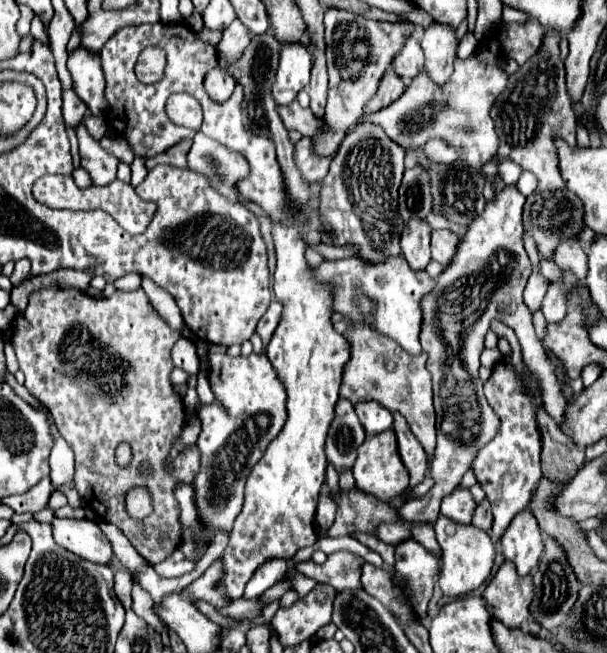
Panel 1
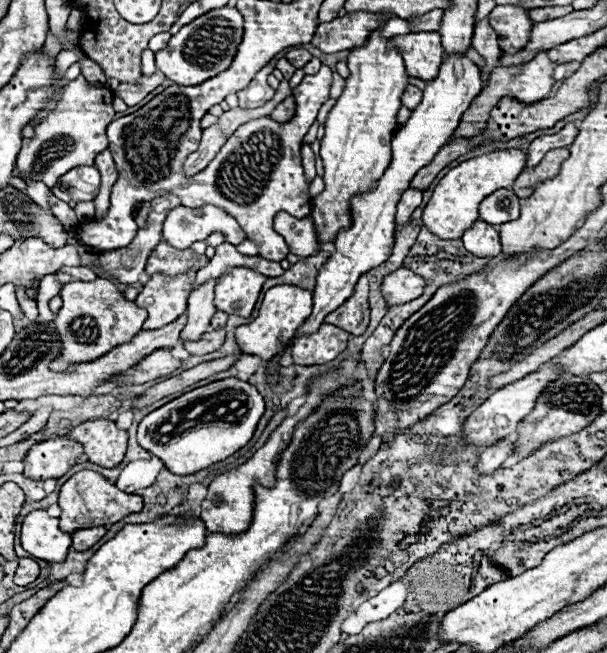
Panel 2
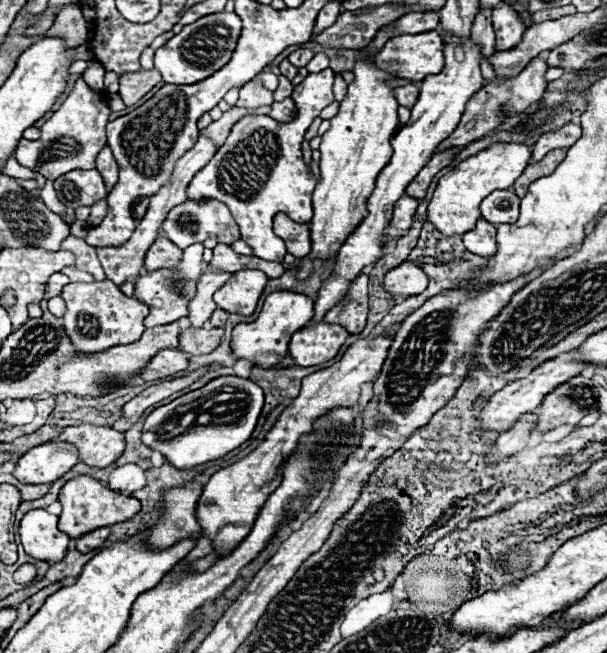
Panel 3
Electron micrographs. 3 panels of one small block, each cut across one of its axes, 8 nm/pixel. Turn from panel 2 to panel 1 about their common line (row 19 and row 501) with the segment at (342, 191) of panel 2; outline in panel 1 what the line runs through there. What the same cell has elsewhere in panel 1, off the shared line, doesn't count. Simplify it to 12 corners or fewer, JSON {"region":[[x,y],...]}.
{"region":[[394,430],[364,440],[352,474],[390,502],[408,488]]}

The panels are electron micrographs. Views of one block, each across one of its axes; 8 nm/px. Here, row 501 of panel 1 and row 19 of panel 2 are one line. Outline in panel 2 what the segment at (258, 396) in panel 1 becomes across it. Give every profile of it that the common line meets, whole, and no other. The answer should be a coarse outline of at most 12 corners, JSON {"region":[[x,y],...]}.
{"region":[[236,8],[186,24],[156,66],[196,86],[232,66],[244,26]]}

